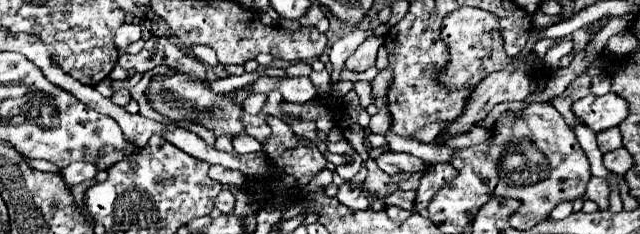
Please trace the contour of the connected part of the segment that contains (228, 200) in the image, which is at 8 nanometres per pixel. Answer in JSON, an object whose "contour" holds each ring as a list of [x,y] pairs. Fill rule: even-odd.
{"contour":[[[223,189],[217,199],[215,199],[215,207],[221,211],[221,213],[233,213],[235,209],[235,195],[229,191],[229,189]]]}

